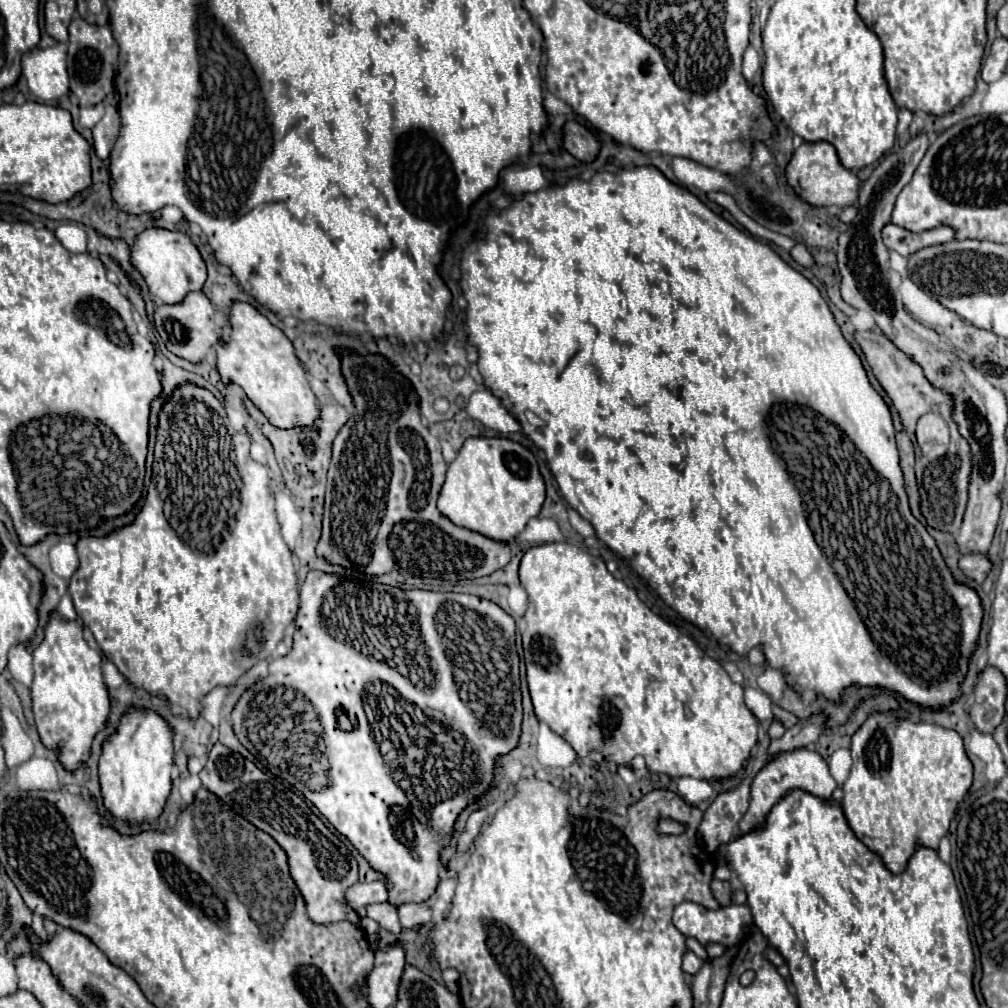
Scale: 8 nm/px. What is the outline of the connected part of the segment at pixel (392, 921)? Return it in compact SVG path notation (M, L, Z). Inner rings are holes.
M382 902L382 904L368 904L366 906L368 910L368 916L372 920L376 920L382 928L390 930L390 932L400 932L400 922L398 922L398 916L396 916L396 908L388 902Z

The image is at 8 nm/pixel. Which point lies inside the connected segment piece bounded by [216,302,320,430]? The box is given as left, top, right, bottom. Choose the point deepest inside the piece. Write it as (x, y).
(260, 359)

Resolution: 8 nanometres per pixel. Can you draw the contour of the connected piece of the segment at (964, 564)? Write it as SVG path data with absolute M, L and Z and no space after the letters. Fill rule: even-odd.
M982 552L964 554L960 558L960 568L968 578L974 578L976 582L984 582L988 572L992 570L992 560L988 558L988 554L982 554Z

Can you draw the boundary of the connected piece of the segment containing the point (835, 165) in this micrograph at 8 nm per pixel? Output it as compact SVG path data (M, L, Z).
M814 142L814 144L802 144L794 150L788 166L786 166L786 180L788 186L800 196L802 202L810 206L850 206L856 202L858 196L858 178L854 172L846 170L832 144L828 142Z

